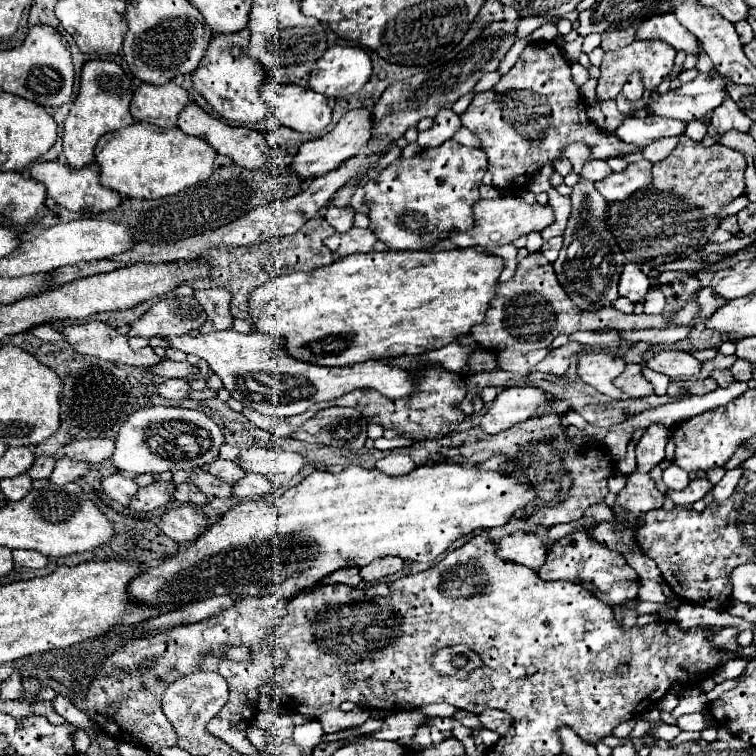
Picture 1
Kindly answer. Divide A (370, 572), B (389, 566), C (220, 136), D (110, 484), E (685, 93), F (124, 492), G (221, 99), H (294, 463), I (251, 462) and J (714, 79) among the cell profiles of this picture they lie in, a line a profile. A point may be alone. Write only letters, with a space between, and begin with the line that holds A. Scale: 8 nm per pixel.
A B
C
D F
E J
G
H I

